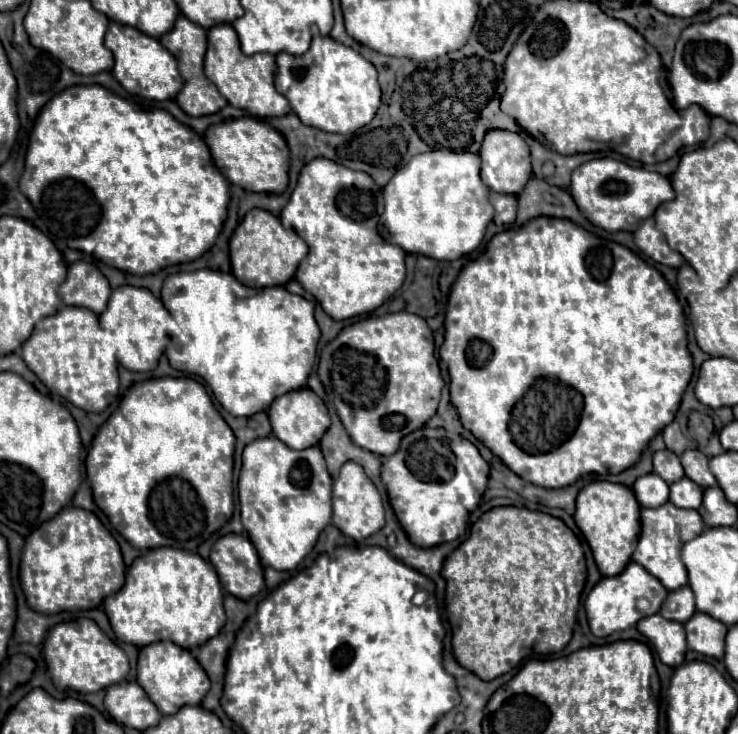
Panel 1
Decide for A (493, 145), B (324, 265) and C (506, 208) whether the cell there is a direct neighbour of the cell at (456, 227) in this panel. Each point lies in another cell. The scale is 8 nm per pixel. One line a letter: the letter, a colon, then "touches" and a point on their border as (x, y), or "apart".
A: touches (479, 172)
B: touches (380, 231)
C: touches (491, 205)

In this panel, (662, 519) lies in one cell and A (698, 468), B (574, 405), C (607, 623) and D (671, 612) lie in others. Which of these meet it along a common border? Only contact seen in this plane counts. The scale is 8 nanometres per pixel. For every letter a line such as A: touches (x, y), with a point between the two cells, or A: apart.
A: apart
B: apart
C: touches (651, 574)
D: touches (678, 587)

